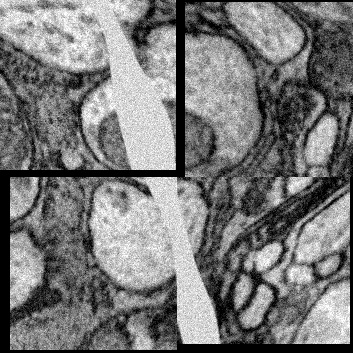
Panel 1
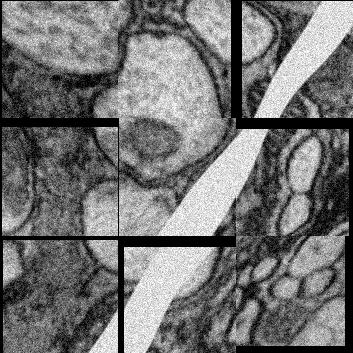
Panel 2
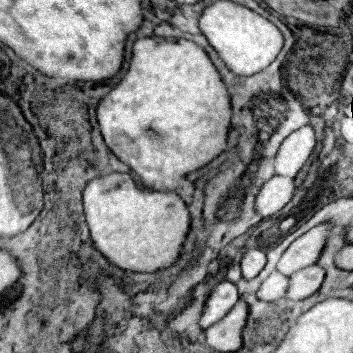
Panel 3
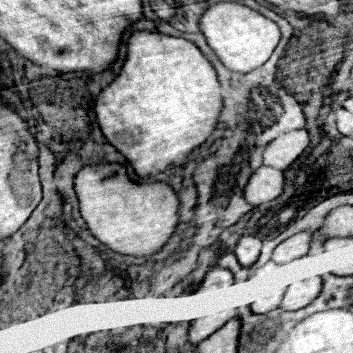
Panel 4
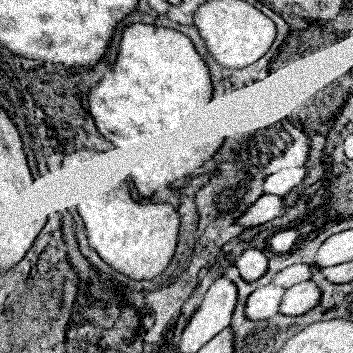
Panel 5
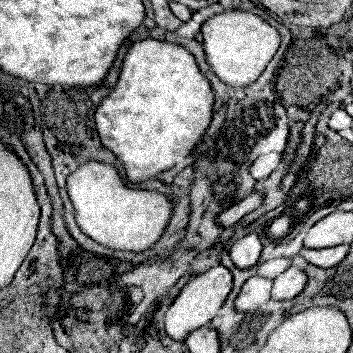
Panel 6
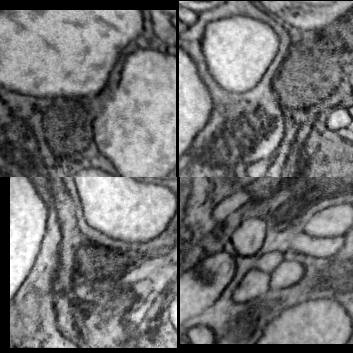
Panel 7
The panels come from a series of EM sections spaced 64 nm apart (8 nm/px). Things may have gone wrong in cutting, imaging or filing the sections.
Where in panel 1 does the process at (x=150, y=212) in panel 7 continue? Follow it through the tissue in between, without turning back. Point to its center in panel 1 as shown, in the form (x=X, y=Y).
(x=142, y=239)

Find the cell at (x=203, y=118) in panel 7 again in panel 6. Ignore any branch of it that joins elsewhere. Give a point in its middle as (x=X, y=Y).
(x=162, y=105)

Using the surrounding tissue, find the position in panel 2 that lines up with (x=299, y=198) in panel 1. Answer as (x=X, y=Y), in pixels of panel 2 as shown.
(x=302, y=232)

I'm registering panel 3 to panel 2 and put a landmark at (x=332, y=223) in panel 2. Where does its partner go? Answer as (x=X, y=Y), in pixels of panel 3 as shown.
(x=321, y=202)

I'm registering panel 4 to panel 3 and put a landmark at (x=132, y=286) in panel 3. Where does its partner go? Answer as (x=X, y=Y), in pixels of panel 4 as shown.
(x=130, y=276)

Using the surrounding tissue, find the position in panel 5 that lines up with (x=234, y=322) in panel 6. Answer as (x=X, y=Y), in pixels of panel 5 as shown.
(x=239, y=333)

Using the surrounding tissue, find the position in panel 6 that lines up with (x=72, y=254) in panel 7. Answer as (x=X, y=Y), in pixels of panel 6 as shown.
(x=62, y=260)

